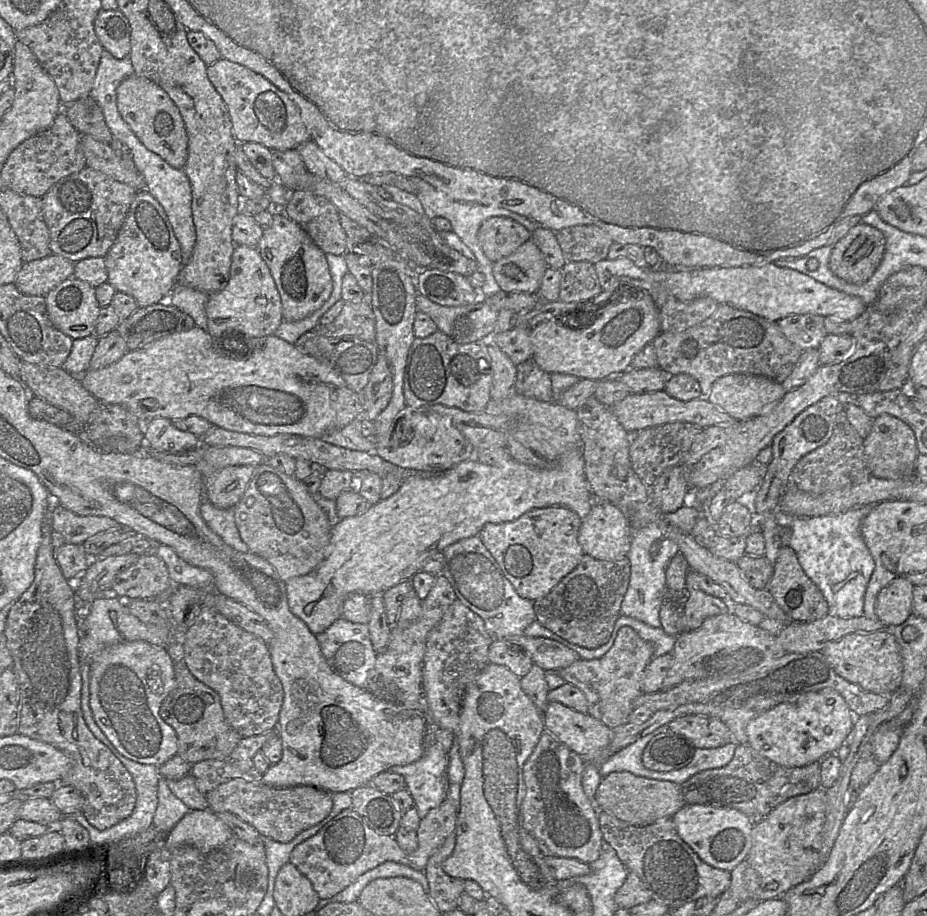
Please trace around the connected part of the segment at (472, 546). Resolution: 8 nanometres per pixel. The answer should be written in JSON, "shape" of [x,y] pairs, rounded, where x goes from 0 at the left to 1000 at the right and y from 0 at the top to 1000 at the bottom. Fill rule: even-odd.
{"shape":[[[516,584],[494,590],[477,600],[477,604],[479,616],[475,628],[483,633],[493,654],[521,677],[523,687],[532,698],[565,692],[604,700],[604,694],[577,677],[576,656],[558,648]]]}

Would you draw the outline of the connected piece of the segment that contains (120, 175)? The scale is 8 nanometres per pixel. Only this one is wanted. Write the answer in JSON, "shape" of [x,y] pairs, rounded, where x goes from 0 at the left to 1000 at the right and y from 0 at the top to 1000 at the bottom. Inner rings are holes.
{"shape":[[[87,147],[86,158],[94,182],[109,188],[124,198],[137,201],[147,209],[156,206],[154,192],[149,187],[135,184],[118,157],[111,156],[96,147]]]}

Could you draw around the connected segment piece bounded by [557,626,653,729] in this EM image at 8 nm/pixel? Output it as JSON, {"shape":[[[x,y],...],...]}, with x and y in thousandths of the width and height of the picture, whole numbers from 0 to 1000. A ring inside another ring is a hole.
{"shape":[[[681,684],[668,687],[660,706],[645,719],[624,719],[616,726],[602,731],[609,742],[624,750],[631,759],[634,778],[659,796],[679,788],[683,765],[693,757],[690,742],[704,718],[704,705],[694,699]]]}

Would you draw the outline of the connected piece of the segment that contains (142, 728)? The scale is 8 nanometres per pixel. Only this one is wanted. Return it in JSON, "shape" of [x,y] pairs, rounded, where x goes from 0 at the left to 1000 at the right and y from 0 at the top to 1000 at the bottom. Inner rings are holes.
{"shape":[[[149,699],[114,705],[96,722],[97,772],[104,790],[136,828],[174,835],[191,821],[188,796],[173,782],[174,766],[189,751],[188,721],[176,705]]]}

